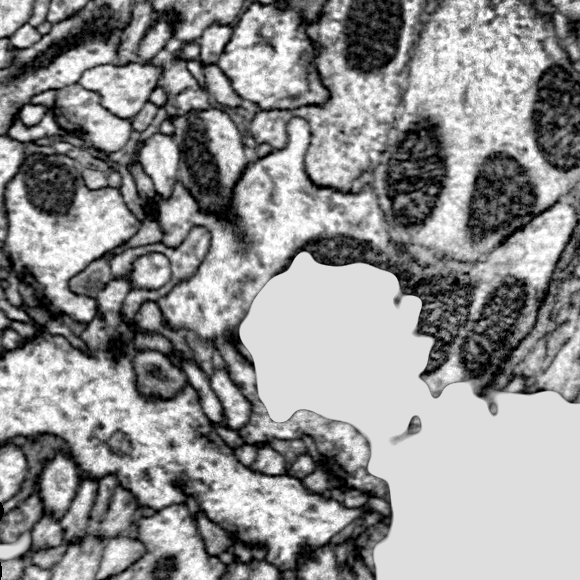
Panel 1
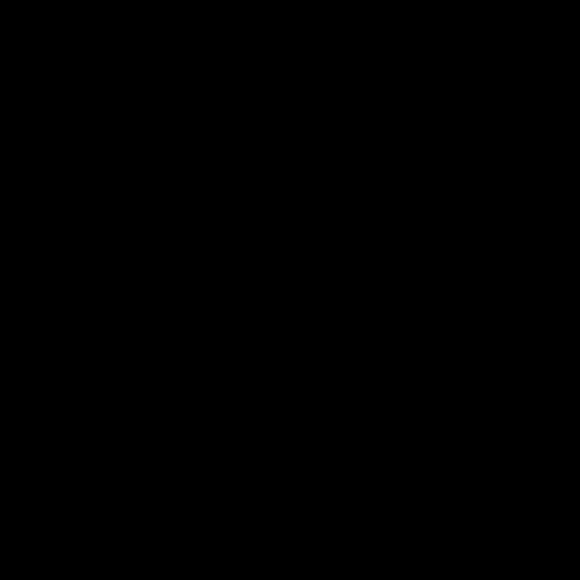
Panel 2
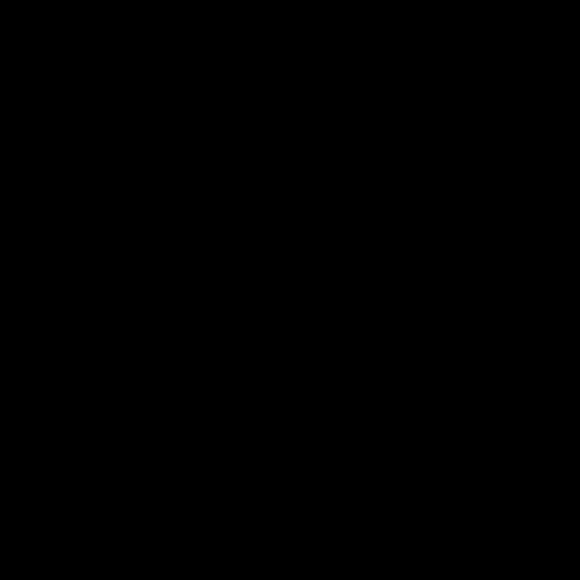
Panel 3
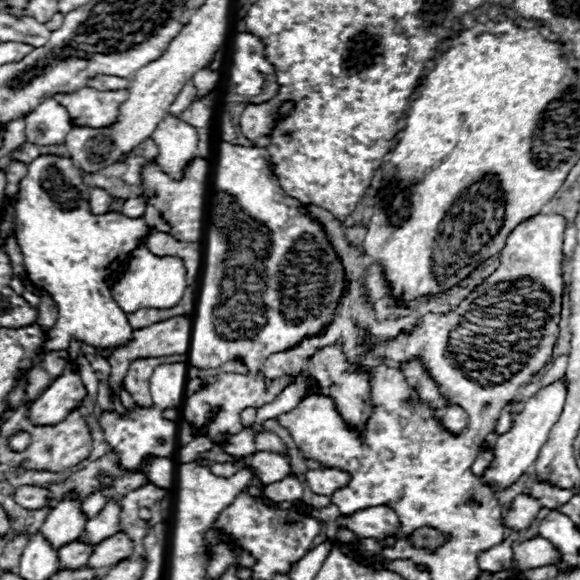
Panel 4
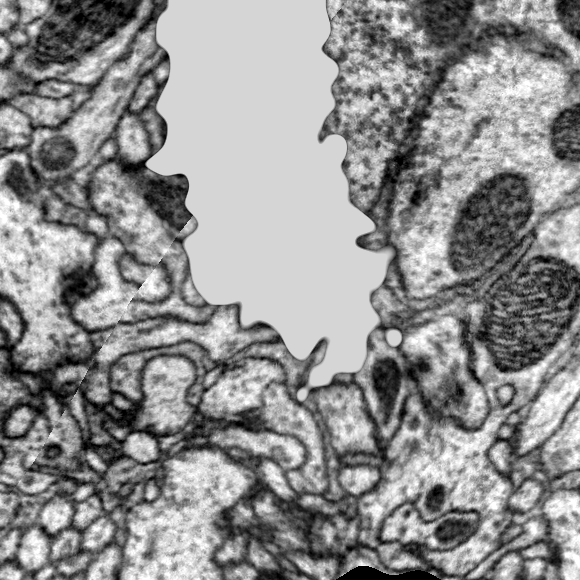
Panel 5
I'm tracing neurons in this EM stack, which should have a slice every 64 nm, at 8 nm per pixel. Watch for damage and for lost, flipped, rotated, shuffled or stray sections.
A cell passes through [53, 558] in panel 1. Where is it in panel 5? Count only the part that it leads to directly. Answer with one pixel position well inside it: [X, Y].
[80, 562]

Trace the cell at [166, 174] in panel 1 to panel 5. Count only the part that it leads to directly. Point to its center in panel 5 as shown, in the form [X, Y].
[136, 150]

